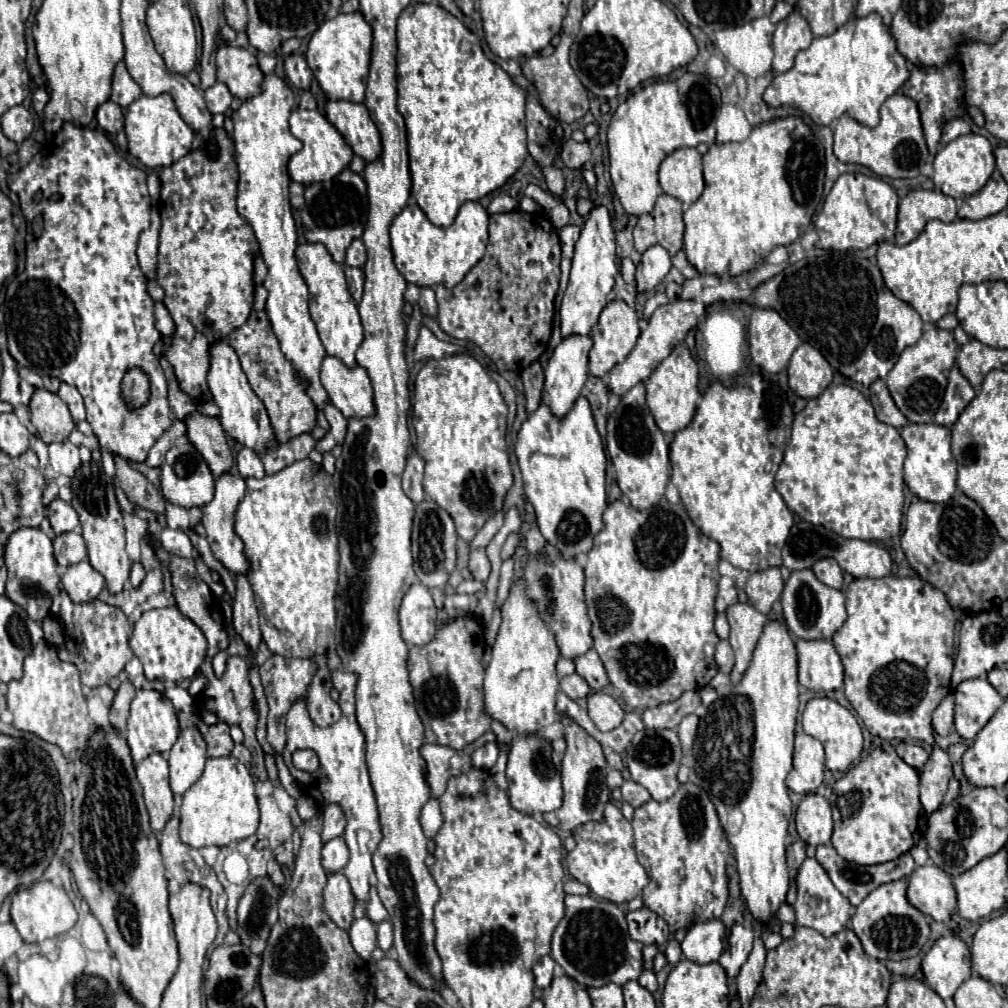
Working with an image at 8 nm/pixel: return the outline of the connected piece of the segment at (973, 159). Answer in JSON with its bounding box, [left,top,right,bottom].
[934,134,994,198]

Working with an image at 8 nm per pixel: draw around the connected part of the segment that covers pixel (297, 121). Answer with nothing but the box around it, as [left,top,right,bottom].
[288,108,354,186]

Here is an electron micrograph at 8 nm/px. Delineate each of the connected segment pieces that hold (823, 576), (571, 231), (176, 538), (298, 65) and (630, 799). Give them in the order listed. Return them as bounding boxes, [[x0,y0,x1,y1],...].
[[812,558,842,588],[558,222,580,294],[158,528,192,558],[284,54,312,90],[622,780,650,808]]

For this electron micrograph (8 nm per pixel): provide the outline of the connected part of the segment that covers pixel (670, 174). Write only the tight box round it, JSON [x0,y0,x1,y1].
[660,148,704,206]

